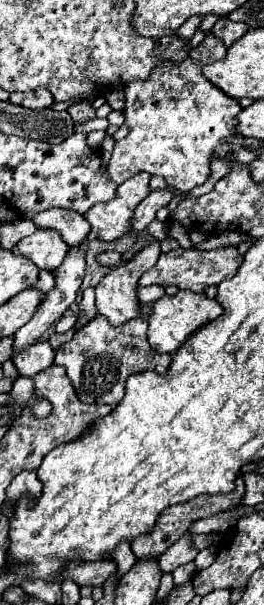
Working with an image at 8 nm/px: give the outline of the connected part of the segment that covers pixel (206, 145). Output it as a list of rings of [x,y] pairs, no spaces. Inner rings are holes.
[[[207,33],[205,41],[199,43],[187,61],[183,61],[181,65],[173,65],[173,63],[163,63],[157,65],[147,81],[133,81],[129,85],[125,85],[125,125],[129,127],[129,133],[125,139],[115,143],[111,161],[107,165],[107,175],[113,183],[121,185],[125,179],[129,179],[131,175],[139,173],[139,171],[147,171],[149,175],[159,175],[163,177],[175,191],[187,193],[197,185],[203,185],[209,175],[211,175],[211,161],[215,157],[215,149],[219,145],[229,145],[229,137],[235,137],[235,115],[241,111],[241,105],[237,99],[223,95],[221,89],[217,89],[215,85],[211,85],[211,81],[207,81],[203,77],[203,65],[207,63],[215,63],[219,61],[223,55],[227,53],[225,45],[215,39],[215,35]]]

